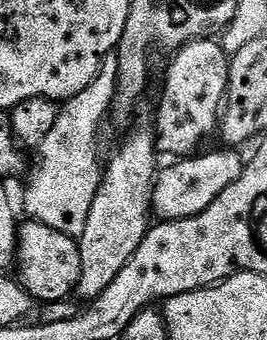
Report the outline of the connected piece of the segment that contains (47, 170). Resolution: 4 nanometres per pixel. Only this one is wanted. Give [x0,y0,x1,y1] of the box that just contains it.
[23,56,117,240]

